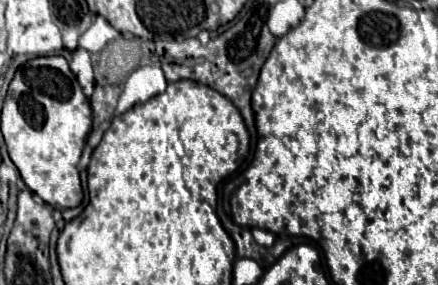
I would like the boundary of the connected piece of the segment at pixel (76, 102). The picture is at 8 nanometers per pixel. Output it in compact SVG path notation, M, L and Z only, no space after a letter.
M37 57L17 69L3 103L1 133L23 183L47 205L73 209L83 203L77 165L89 131L91 107L65 57Z

